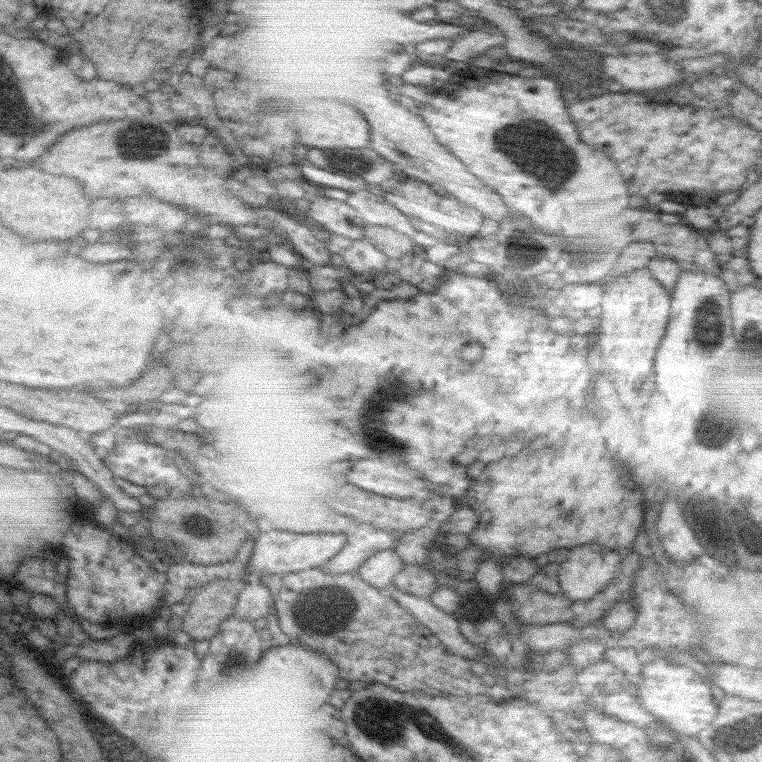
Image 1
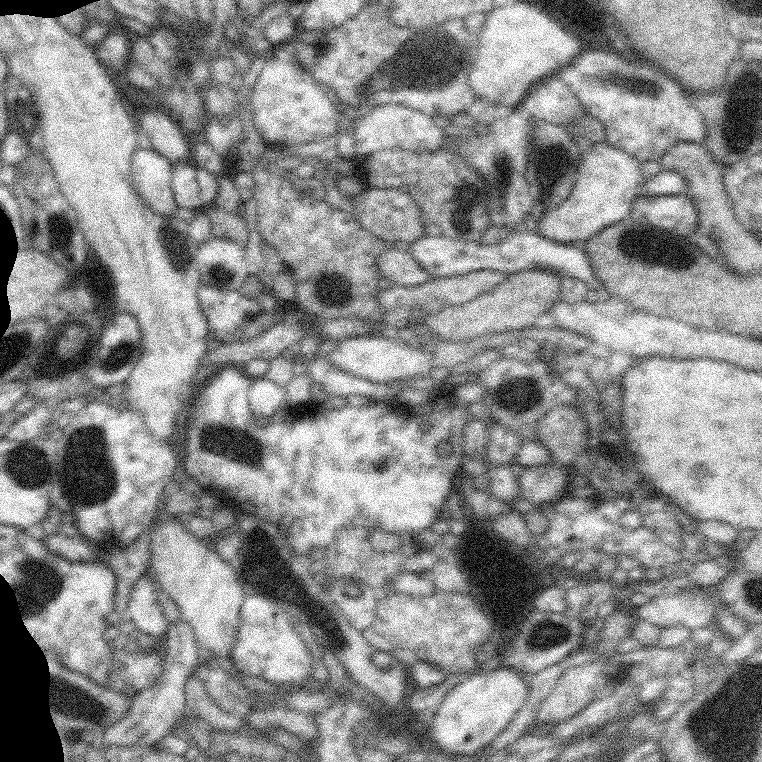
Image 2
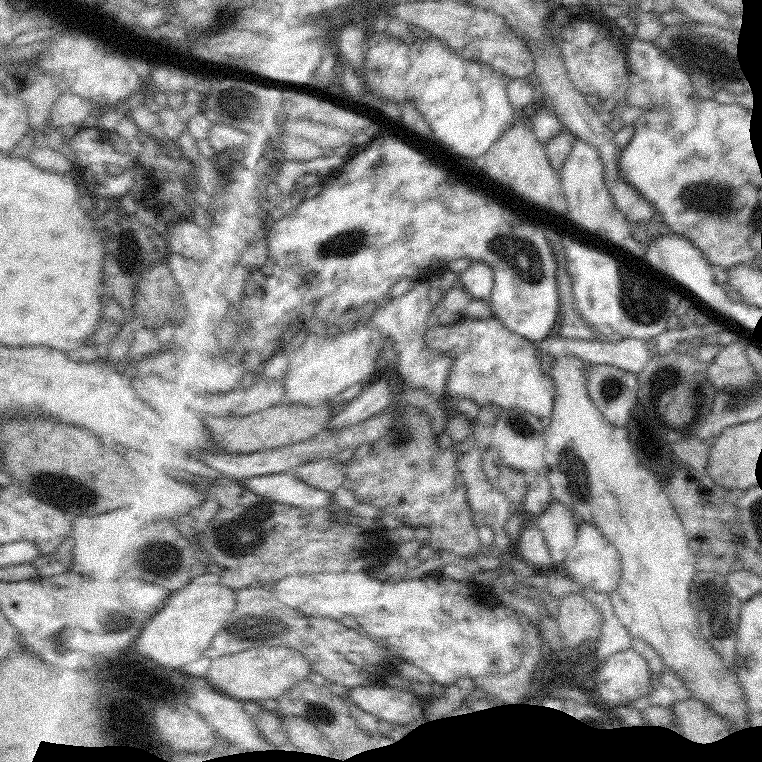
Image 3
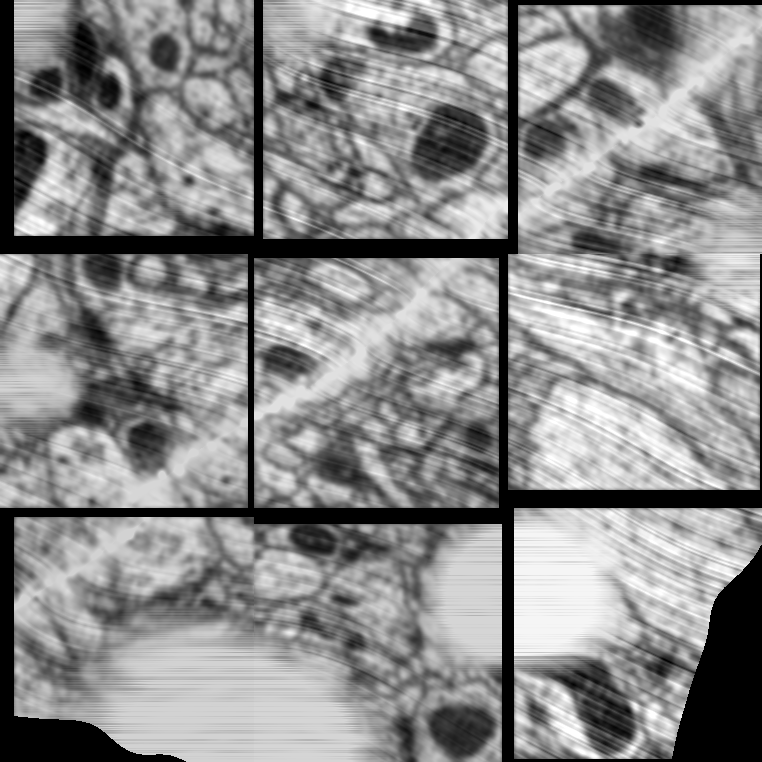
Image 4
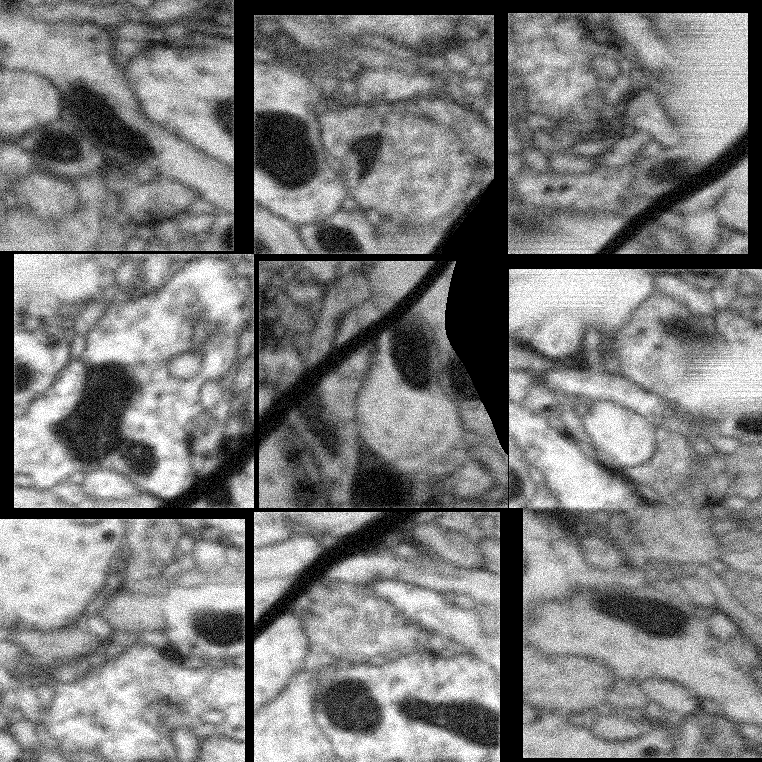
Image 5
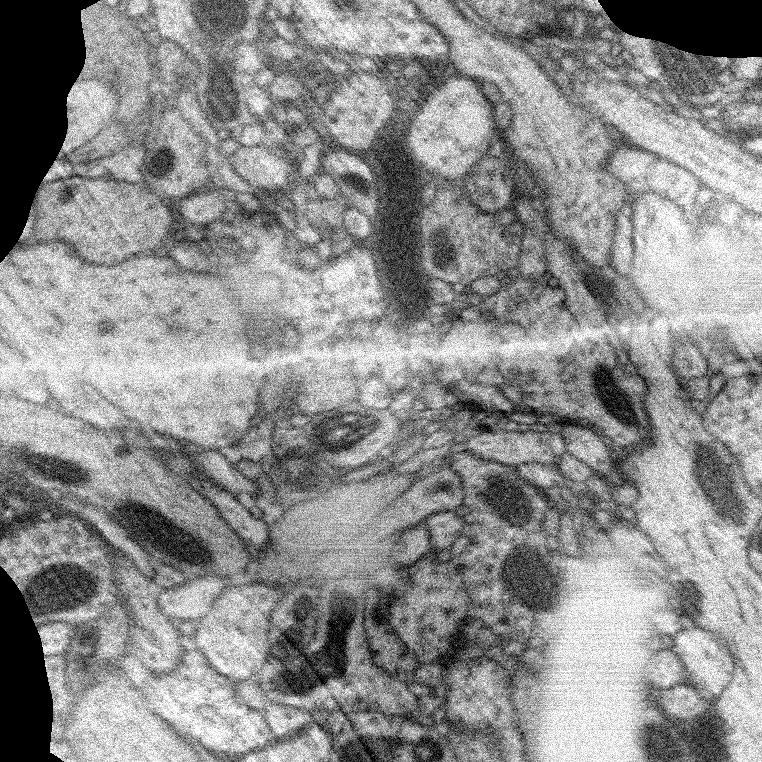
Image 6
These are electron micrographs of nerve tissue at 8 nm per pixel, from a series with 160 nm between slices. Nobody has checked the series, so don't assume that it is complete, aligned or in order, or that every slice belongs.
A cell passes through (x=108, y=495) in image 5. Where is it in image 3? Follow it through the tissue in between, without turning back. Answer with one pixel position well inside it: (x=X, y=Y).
(x=312, y=372)

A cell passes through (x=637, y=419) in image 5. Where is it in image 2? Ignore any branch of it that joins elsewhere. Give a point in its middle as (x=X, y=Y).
(x=150, y=175)

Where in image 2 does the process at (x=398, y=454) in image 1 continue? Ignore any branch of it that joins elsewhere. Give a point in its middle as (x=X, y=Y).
(x=324, y=478)

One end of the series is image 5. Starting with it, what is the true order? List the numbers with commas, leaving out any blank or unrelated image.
5, 1, 4, 3, 2, 6

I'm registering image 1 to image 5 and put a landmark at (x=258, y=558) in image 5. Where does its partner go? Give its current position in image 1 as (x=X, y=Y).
(x=299, y=543)

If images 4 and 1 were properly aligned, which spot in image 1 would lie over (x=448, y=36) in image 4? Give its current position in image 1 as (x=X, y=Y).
(x=346, y=709)

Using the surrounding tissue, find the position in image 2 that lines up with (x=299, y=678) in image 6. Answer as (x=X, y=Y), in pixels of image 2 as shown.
(x=539, y=139)

